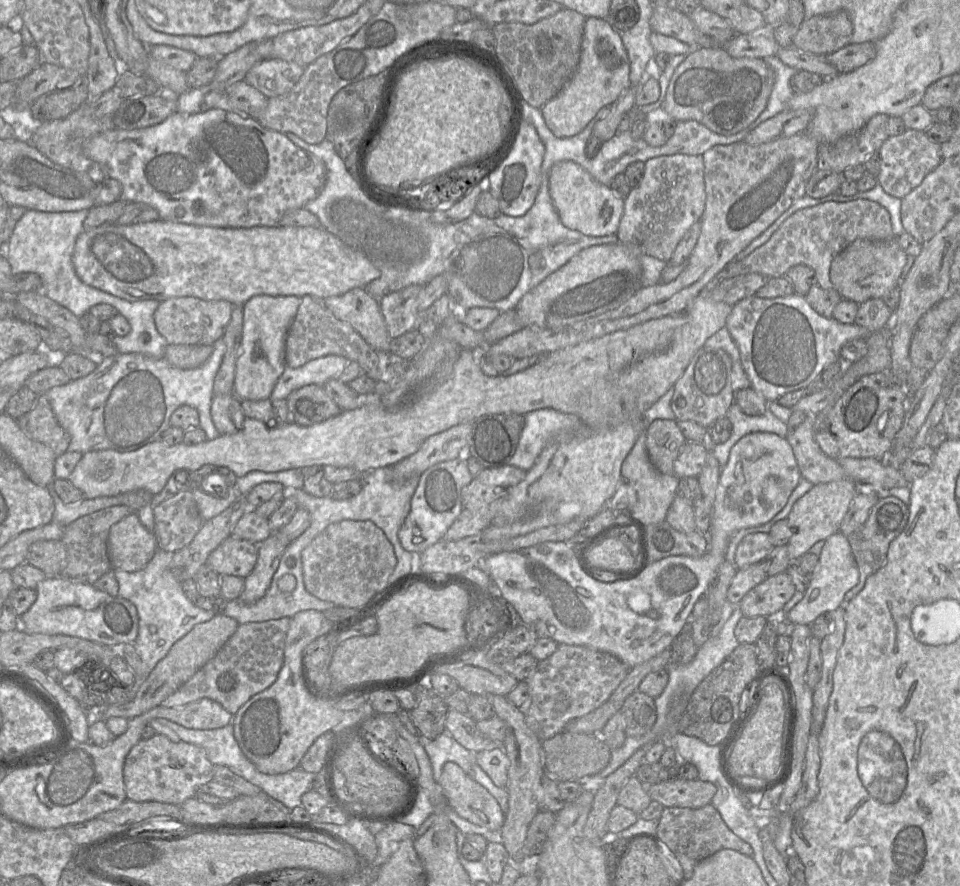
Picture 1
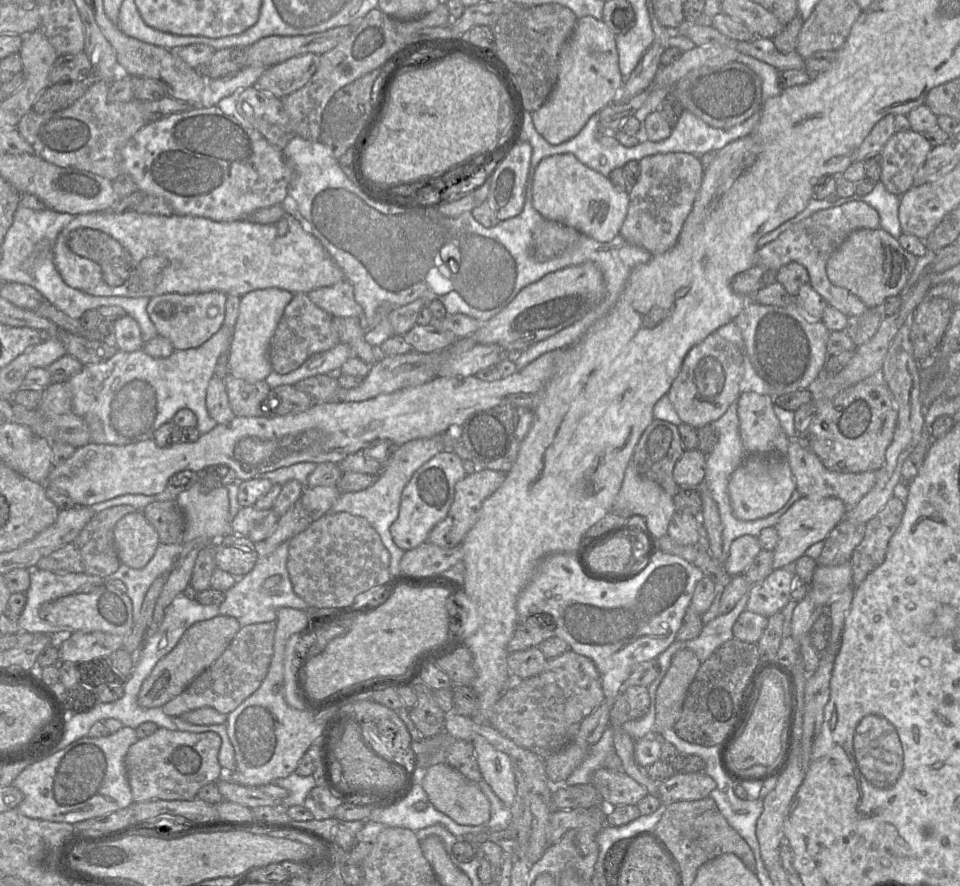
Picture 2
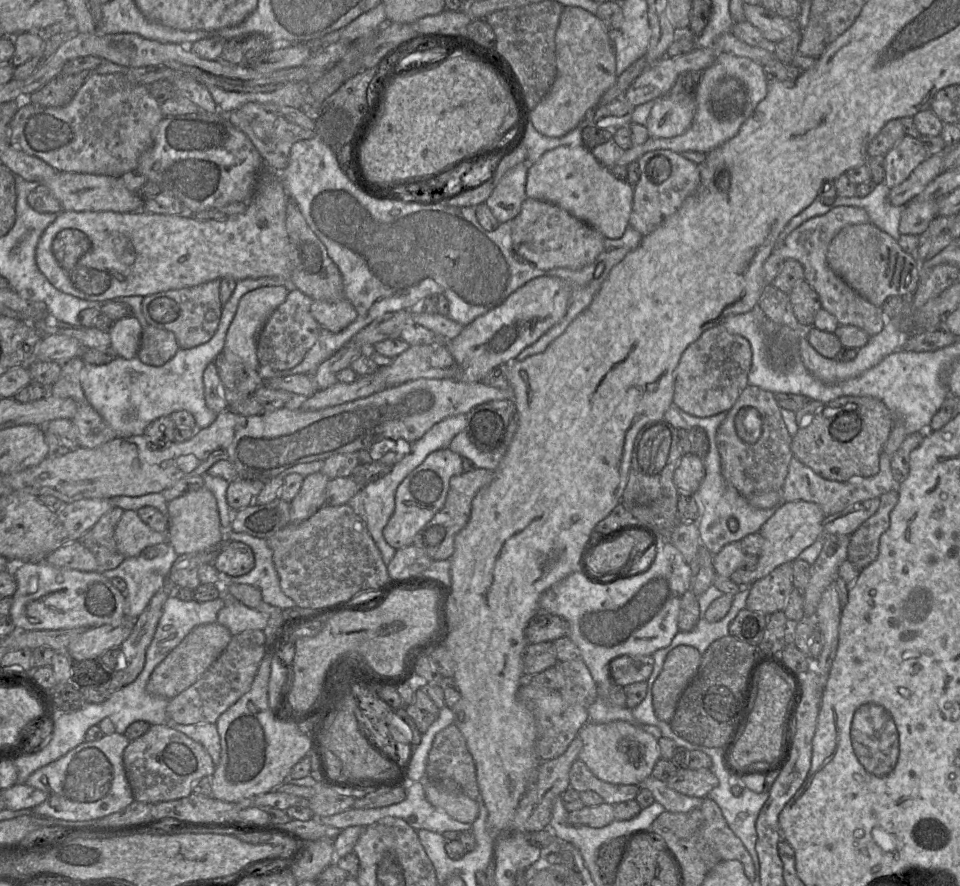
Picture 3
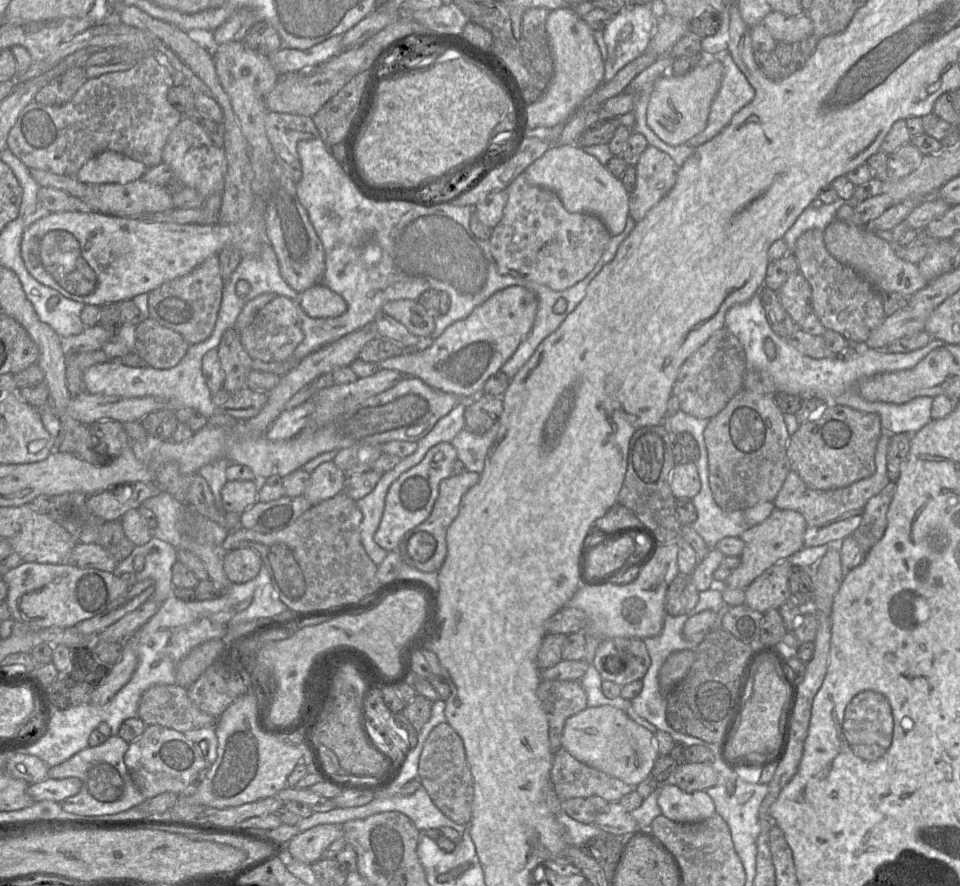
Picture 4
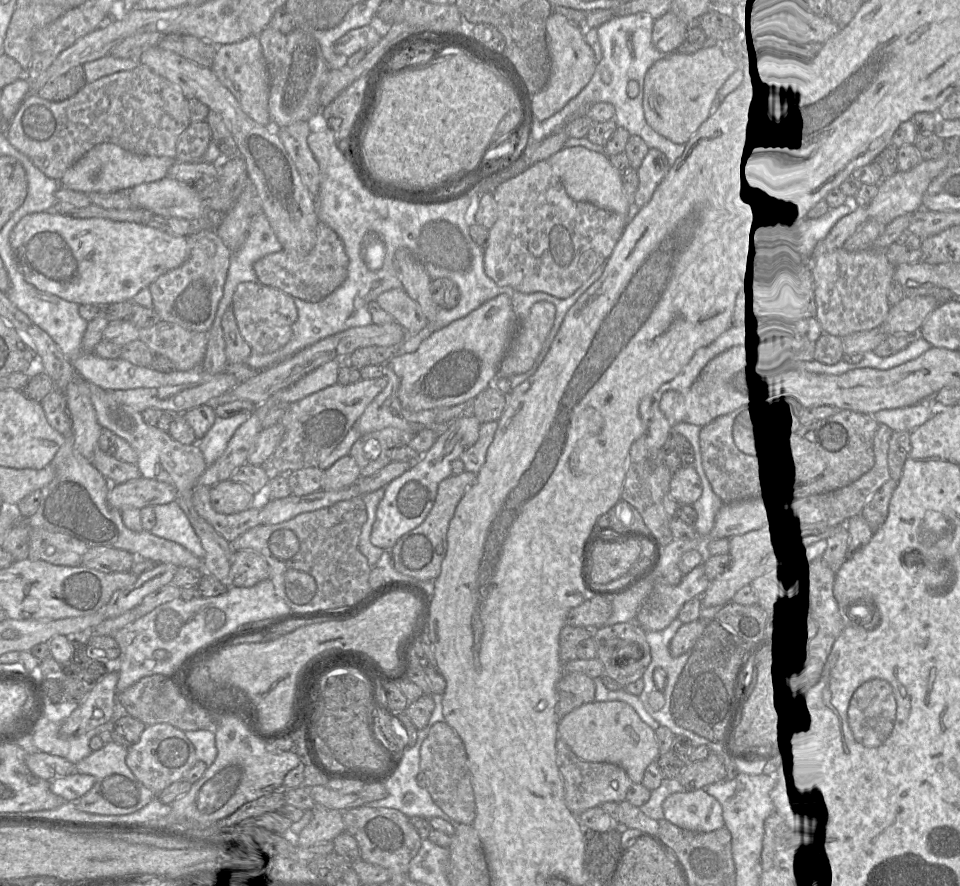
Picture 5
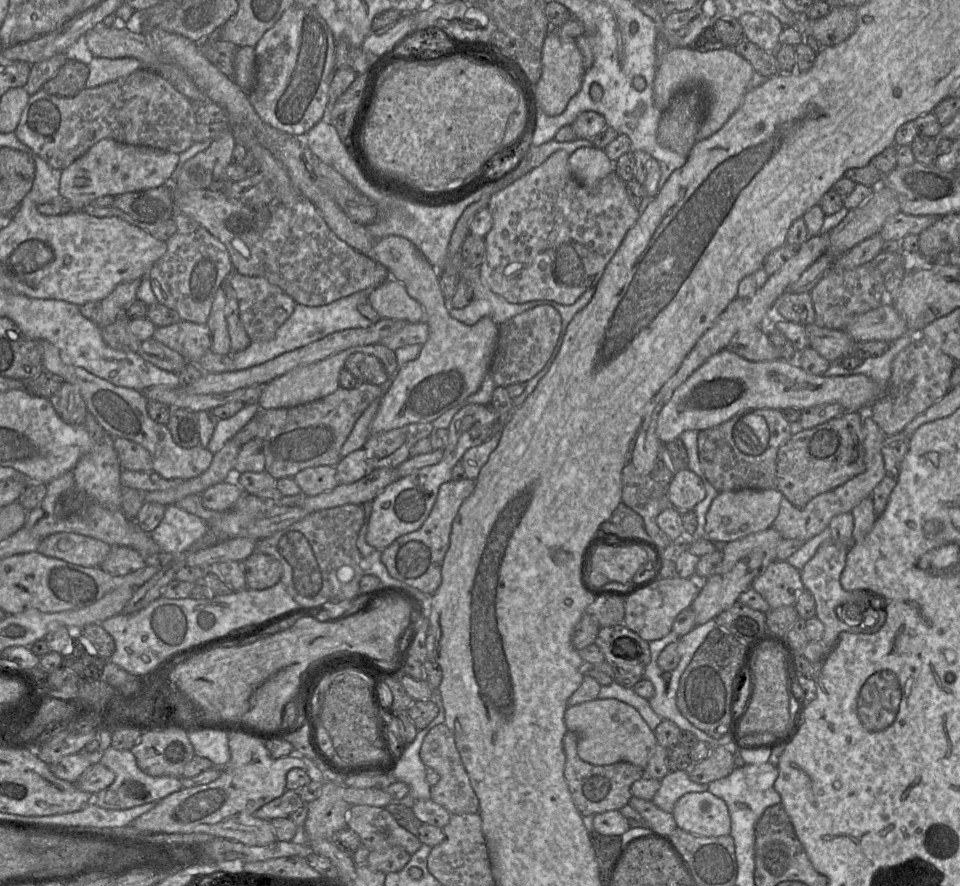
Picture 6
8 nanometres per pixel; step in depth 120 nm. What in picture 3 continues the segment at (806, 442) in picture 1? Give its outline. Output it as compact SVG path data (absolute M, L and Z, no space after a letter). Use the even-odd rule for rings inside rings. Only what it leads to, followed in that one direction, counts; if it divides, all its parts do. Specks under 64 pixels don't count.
M882 452L880 455L879 471L877 474L871 477L856 478L854 480L841 482L827 480L821 477L811 468L801 463L797 458L792 457L788 475L781 488L782 501L793 502L803 500L816 503L819 505L826 517L839 513L855 503L875 497L880 498L883 494L889 491L898 490L900 484L893 478L890 460L891 457L885 452Z

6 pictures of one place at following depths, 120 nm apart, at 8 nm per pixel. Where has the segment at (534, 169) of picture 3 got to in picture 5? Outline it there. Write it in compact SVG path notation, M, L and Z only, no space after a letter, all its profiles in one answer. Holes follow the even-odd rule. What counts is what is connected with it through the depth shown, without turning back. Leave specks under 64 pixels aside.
M582 146L563 147L547 161L573 200L589 202L622 215L628 214L629 199L623 189L622 177L605 153L591 151Z

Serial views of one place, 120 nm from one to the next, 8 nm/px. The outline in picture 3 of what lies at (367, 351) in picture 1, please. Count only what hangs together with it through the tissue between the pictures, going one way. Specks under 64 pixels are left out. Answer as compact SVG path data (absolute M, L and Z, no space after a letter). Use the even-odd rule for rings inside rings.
M296 288L289 290L285 301L268 317L257 337L257 358L260 366L288 370L297 366L315 344L322 327L310 312L313 299Z

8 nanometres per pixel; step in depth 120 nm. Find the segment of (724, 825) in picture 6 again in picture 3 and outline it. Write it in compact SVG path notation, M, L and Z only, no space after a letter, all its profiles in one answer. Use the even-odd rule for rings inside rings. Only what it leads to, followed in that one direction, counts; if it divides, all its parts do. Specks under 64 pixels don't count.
M652 776L647 777L640 785L640 788L648 789L656 802L660 803L665 811L673 813L686 813L699 807L703 798L690 797L676 792Z

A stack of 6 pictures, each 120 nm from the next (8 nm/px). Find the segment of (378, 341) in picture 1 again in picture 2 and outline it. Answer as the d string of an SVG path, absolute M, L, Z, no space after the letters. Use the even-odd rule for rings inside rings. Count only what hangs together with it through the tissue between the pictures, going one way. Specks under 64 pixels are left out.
M343 281L329 287L322 287L307 293L309 299L333 317L359 317L362 307L356 302L352 284Z

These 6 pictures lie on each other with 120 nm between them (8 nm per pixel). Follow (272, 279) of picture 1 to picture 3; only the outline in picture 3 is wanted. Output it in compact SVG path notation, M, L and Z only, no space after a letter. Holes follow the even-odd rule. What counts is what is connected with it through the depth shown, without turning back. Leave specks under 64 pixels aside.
M264 167L244 213L225 220L197 220L190 214L164 215L145 211L62 211L41 235L35 252L37 267L61 292L82 300L106 302L120 297L146 297L223 278L281 277L290 283L292 264L286 230L286 208L290 200L280 172Z

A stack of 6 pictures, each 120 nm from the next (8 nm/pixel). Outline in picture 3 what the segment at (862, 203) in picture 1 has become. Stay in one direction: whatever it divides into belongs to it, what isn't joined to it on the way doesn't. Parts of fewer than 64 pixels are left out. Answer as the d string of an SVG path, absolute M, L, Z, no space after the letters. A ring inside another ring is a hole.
M838 206L824 215L813 217L802 223L786 237L782 244L776 245L773 252L784 260L796 260L802 265L804 280L818 294L821 308L832 314L839 325L856 326L872 337L879 334L888 321L883 314L882 307L877 307L863 298L827 263L828 247L837 233L846 226L869 223L869 220L867 212L860 207Z

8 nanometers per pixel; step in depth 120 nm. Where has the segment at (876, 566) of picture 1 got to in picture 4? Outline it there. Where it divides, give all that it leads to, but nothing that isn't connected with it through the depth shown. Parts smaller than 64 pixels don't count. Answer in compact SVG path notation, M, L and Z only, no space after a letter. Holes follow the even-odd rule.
M890 481L878 494L869 499L864 507L864 515L860 525L852 533L864 553L867 553L884 535L887 527L887 512L896 490L896 483Z

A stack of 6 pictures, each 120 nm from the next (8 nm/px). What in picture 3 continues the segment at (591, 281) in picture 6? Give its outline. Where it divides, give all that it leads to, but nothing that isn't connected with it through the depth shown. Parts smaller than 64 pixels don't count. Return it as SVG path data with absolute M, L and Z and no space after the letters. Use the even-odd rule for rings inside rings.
M528 197L524 200L520 213L513 219L512 248L515 255L520 260L542 270L555 268L578 270L588 266L603 251L604 238L595 228L575 218L561 207Z

